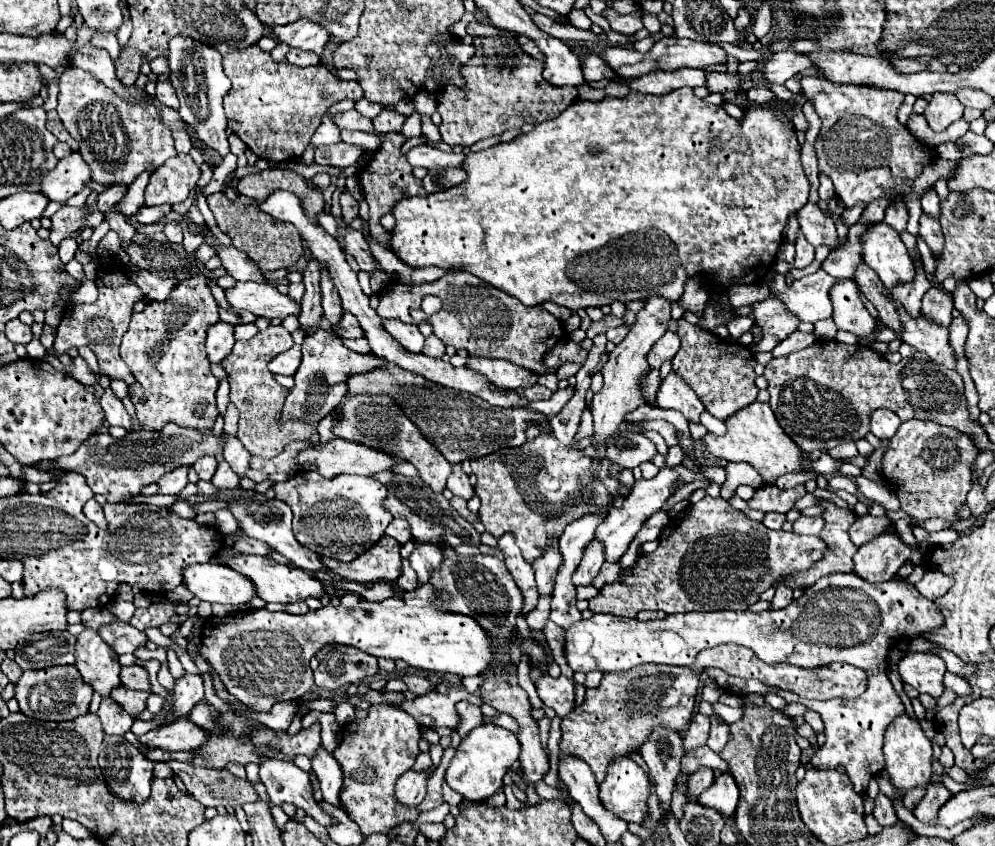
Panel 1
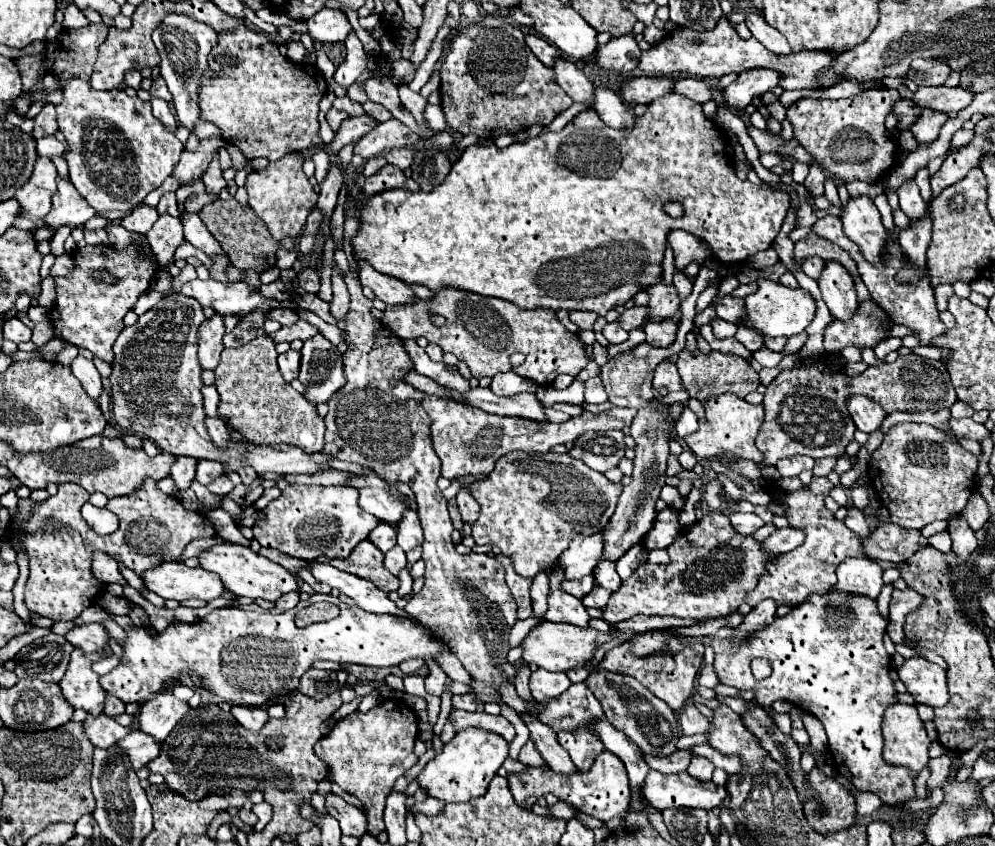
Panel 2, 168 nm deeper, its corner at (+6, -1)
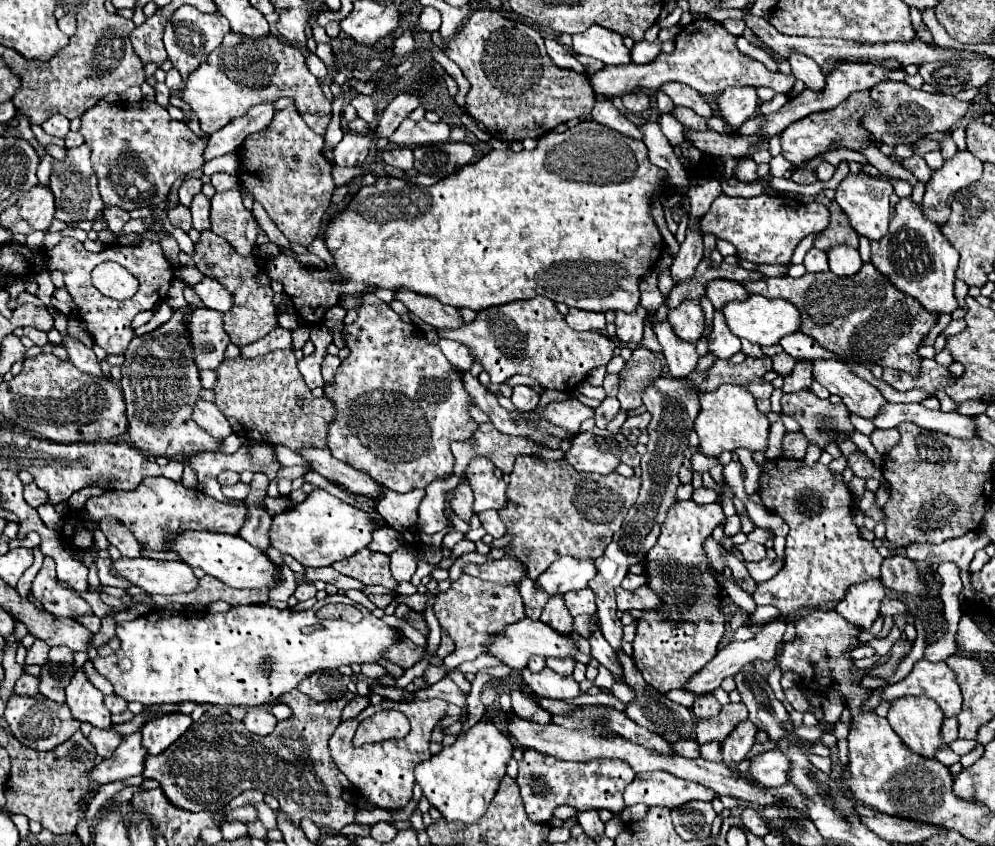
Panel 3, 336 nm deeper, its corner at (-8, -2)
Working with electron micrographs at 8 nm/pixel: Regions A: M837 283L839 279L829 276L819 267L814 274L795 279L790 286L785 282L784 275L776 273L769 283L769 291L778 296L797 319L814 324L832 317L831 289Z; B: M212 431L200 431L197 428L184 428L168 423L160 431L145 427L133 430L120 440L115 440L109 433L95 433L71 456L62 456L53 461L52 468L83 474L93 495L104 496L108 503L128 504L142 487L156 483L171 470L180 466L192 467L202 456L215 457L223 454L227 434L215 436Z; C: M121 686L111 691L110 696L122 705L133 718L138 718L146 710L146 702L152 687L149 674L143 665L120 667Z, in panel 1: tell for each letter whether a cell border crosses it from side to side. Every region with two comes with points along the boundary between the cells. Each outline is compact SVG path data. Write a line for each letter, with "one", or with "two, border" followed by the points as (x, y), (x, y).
A: one
B: one
C: two, border (121, 685), (131, 689), (145, 690), (148, 693)

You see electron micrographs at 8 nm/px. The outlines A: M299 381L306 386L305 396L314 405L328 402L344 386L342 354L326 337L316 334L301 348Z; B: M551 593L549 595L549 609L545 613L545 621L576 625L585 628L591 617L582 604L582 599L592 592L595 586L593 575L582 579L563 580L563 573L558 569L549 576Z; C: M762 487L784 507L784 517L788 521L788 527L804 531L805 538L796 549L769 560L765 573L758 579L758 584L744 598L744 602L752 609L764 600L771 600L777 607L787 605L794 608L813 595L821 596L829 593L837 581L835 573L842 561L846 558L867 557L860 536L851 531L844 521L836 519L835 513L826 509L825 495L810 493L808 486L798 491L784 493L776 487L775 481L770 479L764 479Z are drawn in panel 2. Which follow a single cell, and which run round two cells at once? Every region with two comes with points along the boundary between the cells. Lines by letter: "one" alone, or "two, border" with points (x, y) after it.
A: one
B: two, border (563, 580), (560, 588), (581, 600)
C: one

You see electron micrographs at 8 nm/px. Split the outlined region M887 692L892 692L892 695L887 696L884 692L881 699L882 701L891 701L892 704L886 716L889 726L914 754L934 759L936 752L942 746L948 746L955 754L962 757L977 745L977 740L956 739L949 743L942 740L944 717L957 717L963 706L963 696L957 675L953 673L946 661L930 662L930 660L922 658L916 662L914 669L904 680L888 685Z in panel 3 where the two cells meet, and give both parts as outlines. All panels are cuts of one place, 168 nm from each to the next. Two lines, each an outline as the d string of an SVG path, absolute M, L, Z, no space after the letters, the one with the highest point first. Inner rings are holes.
M922 658L904 680L888 685L887 692L892 692L892 695L882 693L882 701L906 695L926 696L940 706L944 717L957 717L962 711L963 696L957 675L946 661L930 662Z
M906 695L898 699L893 699L891 704L890 710L888 710L887 713L888 715L886 716L889 726L892 727L897 737L899 737L901 741L904 742L904 745L908 746L908 749L914 752L914 754L924 756L924 758L934 759L936 752L938 752L942 746L948 746L955 754L962 757L962 755L971 752L977 745L977 740L956 739L949 743L945 743L944 740L942 740L944 713L932 698Z

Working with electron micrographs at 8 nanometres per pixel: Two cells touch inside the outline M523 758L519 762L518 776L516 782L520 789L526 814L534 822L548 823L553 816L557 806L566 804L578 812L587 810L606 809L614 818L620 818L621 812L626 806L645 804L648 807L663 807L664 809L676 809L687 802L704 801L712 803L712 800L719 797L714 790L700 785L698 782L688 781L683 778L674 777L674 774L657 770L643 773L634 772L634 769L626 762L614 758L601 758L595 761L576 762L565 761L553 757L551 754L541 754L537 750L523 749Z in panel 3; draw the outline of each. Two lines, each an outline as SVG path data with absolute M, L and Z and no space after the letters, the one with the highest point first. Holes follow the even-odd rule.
M523 749L523 752L516 782L530 820L548 823L555 808L563 804L578 812L606 809L614 818L620 818L626 808L624 790L633 782L637 773L628 763L614 758L588 762L565 761L537 750Z
M662 770L636 773L623 795L626 806L642 803L648 807L663 807L670 811L687 802L712 803L712 800L718 797L719 794L714 790L698 782L674 777L674 774Z

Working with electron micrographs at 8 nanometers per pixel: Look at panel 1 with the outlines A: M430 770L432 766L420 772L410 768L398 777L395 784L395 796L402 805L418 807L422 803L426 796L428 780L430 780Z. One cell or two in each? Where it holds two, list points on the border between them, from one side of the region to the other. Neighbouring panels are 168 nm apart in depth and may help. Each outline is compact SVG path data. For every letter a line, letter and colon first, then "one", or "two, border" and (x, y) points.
A: one

